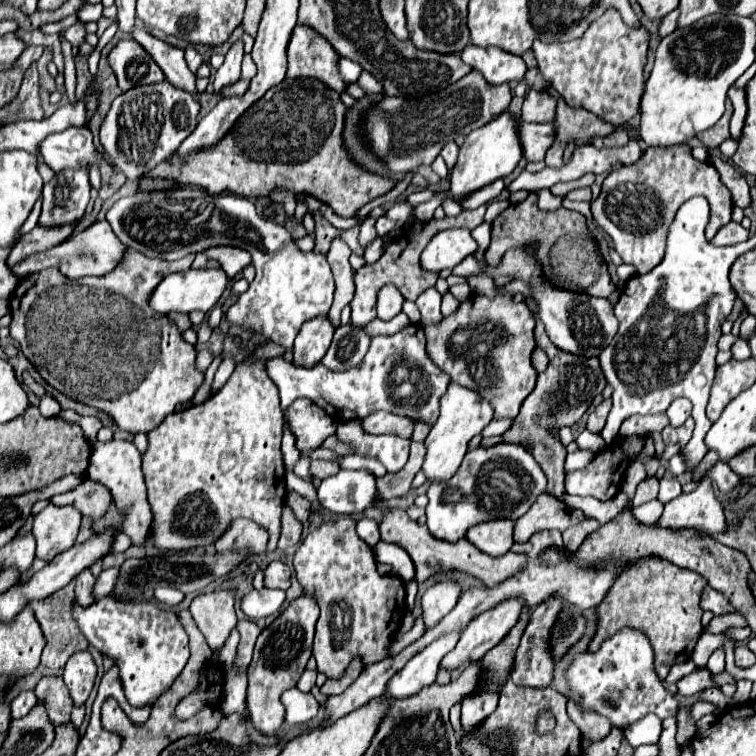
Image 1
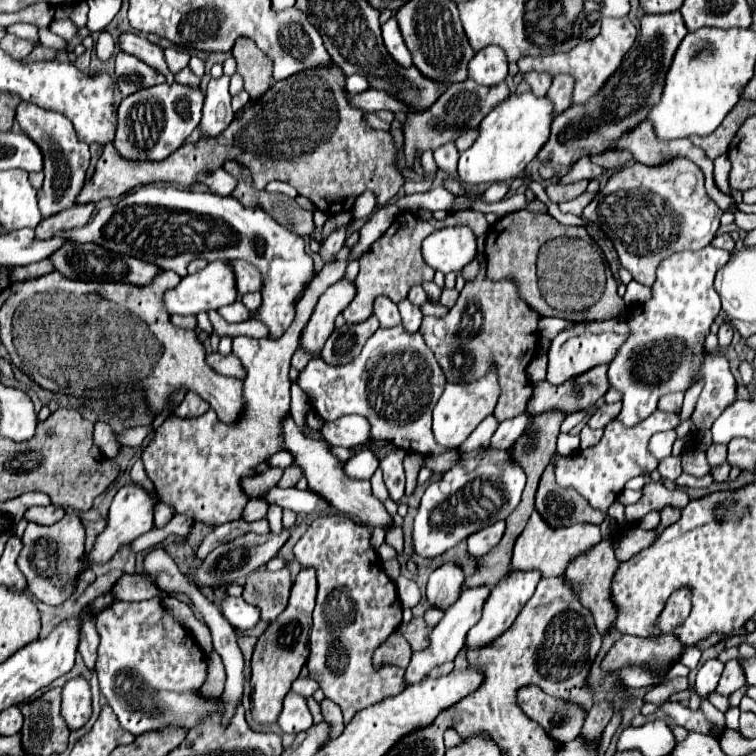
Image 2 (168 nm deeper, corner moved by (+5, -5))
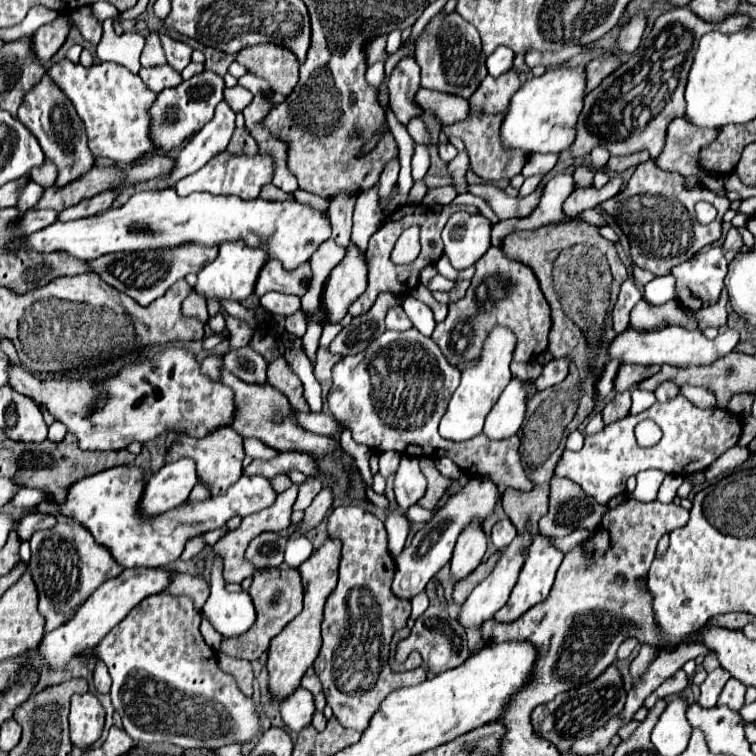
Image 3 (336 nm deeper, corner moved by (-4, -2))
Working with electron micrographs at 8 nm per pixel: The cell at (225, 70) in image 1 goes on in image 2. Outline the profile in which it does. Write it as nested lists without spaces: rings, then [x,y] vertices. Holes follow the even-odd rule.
[[[221,75],[219,79],[211,77],[205,93],[203,119],[201,119],[203,137],[219,135],[229,125],[231,119],[233,119],[233,109],[231,109],[229,77],[227,75]]]

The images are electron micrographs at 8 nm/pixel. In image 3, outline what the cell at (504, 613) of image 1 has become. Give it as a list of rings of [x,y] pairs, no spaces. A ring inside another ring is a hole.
[[[540,534],[540,536],[534,540],[534,544],[530,546],[526,564],[522,566],[520,578],[518,578],[518,582],[516,582],[512,594],[510,594],[510,600],[506,602],[504,608],[498,610],[498,614],[494,614],[494,620],[498,620],[498,622],[514,622],[514,620],[518,620],[524,612],[528,612],[532,606],[536,606],[536,604],[540,604],[542,600],[546,600],[546,596],[548,596],[548,592],[550,592],[550,588],[552,588],[552,584],[554,584],[554,576],[556,576],[556,570],[558,570],[562,558],[564,558],[562,550],[556,548],[550,538],[546,538],[546,536]]]

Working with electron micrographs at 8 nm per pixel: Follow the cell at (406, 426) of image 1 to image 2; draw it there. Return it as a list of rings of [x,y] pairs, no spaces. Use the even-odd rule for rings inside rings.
[[[345,415],[337,421],[325,423],[321,427],[321,433],[327,443],[341,445],[341,447],[355,447],[359,443],[369,441],[371,437],[371,425],[361,415]]]

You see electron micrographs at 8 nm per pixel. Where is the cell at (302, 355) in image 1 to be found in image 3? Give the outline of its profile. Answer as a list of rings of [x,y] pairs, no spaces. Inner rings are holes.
[[[350,244],[342,262],[330,272],[322,292],[322,308],[332,324],[340,322],[346,316],[348,306],[366,290],[366,274],[368,266],[364,252]]]

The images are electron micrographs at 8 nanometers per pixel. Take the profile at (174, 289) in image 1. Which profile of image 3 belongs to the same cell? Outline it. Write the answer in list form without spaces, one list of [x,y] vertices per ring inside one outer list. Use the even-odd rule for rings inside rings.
[[[244,240],[226,242],[220,246],[220,254],[214,262],[206,264],[198,272],[196,290],[202,292],[206,298],[230,298],[230,300],[246,300],[254,292],[254,284],[258,280],[260,270],[270,260],[270,254],[264,248],[250,248]]]

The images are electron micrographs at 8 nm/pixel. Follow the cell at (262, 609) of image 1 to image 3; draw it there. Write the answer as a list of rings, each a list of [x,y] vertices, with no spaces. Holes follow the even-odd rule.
[[[222,556],[212,558],[212,572],[210,572],[210,588],[212,594],[206,600],[202,612],[206,620],[214,626],[218,634],[224,638],[240,636],[244,634],[256,620],[254,604],[246,592],[232,594],[224,588],[222,572],[218,570],[218,564],[222,562]]]

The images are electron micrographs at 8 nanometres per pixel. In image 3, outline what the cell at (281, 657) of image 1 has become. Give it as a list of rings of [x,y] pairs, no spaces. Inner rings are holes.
[[[328,538],[306,562],[298,566],[304,584],[304,610],[290,624],[286,624],[286,628],[278,636],[272,638],[268,648],[266,668],[270,672],[270,692],[278,700],[286,698],[294,690],[294,686],[300,686],[304,672],[312,666],[312,662],[318,656],[318,648],[322,646],[320,624],[324,618],[324,604],[332,594],[332,590],[336,588],[340,552],[342,552],[342,542],[338,542],[336,538]]]

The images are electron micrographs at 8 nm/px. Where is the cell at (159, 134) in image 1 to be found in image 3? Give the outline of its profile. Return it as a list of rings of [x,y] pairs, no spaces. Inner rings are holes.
[[[204,70],[198,76],[192,76],[190,80],[184,80],[176,88],[166,88],[158,94],[156,102],[150,108],[152,116],[152,140],[158,148],[170,150],[180,146],[188,136],[198,132],[204,124],[208,124],[214,118],[214,110],[218,102],[224,98],[224,78],[218,76],[216,72]]]

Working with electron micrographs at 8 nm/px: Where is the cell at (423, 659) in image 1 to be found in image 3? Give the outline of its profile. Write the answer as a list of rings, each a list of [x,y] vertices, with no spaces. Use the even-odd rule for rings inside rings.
[[[526,528],[526,530],[520,532],[520,534],[512,540],[512,544],[502,552],[502,556],[500,556],[498,564],[494,566],[492,574],[490,574],[486,580],[482,580],[482,582],[472,590],[472,594],[468,596],[468,600],[460,606],[460,618],[458,618],[458,622],[462,624],[464,630],[468,630],[468,628],[480,628],[482,622],[486,622],[488,618],[492,618],[492,616],[502,608],[502,604],[508,602],[508,596],[510,596],[510,592],[512,592],[512,588],[514,588],[514,584],[516,584],[516,580],[518,580],[518,574],[520,574],[520,570],[522,570],[522,566],[524,566],[524,560],[526,560],[526,554],[528,554],[530,544],[532,544],[532,534],[530,534],[530,528]]]

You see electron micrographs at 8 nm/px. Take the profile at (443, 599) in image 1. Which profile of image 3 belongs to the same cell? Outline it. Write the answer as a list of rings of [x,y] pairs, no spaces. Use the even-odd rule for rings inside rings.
[[[472,520],[462,534],[458,536],[452,560],[450,560],[450,572],[456,576],[456,580],[468,576],[476,570],[476,566],[482,562],[482,556],[486,552],[486,534],[482,530],[482,520]]]

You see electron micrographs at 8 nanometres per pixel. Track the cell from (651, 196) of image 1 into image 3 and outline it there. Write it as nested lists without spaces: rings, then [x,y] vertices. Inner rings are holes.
[[[648,160],[636,168],[626,188],[610,202],[602,204],[602,208],[628,236],[634,264],[654,272],[656,276],[666,276],[674,266],[690,260],[692,254],[700,252],[704,246],[716,242],[722,236],[722,216],[728,210],[728,204],[730,202],[724,196],[718,196],[704,186],[686,190],[682,176],[660,170],[652,160]],[[700,200],[710,202],[718,210],[718,216],[706,226],[696,220],[694,212],[694,204]]]

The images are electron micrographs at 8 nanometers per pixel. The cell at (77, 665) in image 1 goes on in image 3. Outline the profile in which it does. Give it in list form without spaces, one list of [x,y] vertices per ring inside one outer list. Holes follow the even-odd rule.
[[[91,692],[72,696],[70,704],[70,742],[76,748],[92,746],[104,730],[104,708]]]

